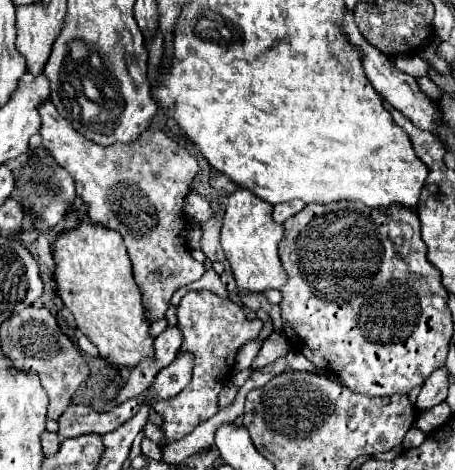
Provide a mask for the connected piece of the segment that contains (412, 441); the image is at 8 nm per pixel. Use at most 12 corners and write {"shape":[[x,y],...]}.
{"shape":[[411,427],[403,439],[403,447],[419,447],[427,433]]}

